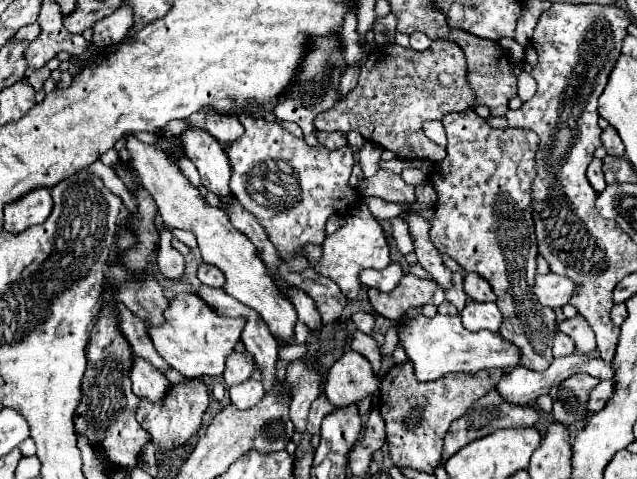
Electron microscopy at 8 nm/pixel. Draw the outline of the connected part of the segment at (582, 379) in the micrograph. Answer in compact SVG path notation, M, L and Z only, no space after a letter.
M574 373L572 377L564 379L558 387L554 387L554 391L550 391L550 397L554 401L552 413L556 421L564 425L574 425L582 421L588 415L586 411L588 393L598 383L600 383L598 379L586 373Z

